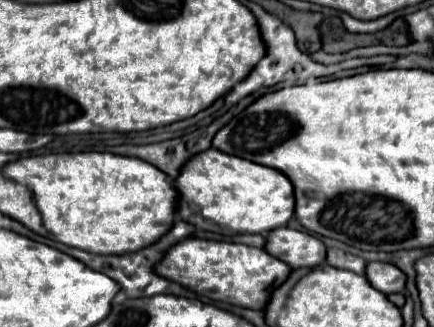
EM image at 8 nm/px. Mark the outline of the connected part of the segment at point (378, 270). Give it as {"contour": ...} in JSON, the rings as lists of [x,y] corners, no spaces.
{"contour":[[[370,262],[366,266],[366,278],[374,288],[378,288],[384,294],[402,292],[406,286],[406,274],[394,264],[386,262]]]}

